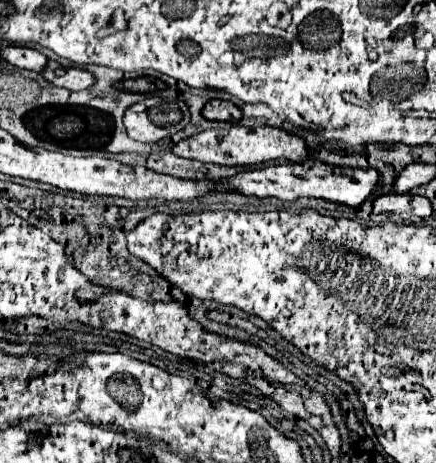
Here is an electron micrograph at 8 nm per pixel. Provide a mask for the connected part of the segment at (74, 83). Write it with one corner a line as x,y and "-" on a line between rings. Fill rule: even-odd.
49,61
47,67
43,69
41,73
49,83
57,85
57,87
63,87
63,89
69,89
69,91
81,91
81,89
89,89
95,81
95,77
85,71
85,69
77,69
77,67
61,67
57,61
-
61,69
61,73
57,71

